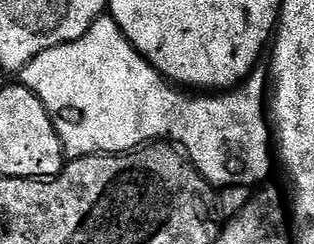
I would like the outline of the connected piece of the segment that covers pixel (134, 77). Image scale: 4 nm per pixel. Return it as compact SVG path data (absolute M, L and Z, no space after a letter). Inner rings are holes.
M111 16L99 17L82 35L82 39L71 41L58 47L50 47L50 51L42 51L27 67L22 70L22 83L34 95L38 95L40 102L46 107L48 114L52 116L52 122L56 128L56 134L60 137L60 142L64 145L64 152L69 158L91 157L97 153L126 153L133 149L139 149L149 143L168 142L179 147L186 154L193 167L203 175L214 187L225 187L229 185L246 185L249 187L259 186L268 177L268 172L272 169L272 157L274 161L274 133L270 128L270 113L266 108L266 102L270 97L270 77L267 72L263 73L263 68L253 69L252 74L246 78L239 87L233 87L227 91L217 92L215 95L192 95L187 97L187 92L181 91L173 82L167 80L148 60L131 45L124 37L124 32L116 25Z

